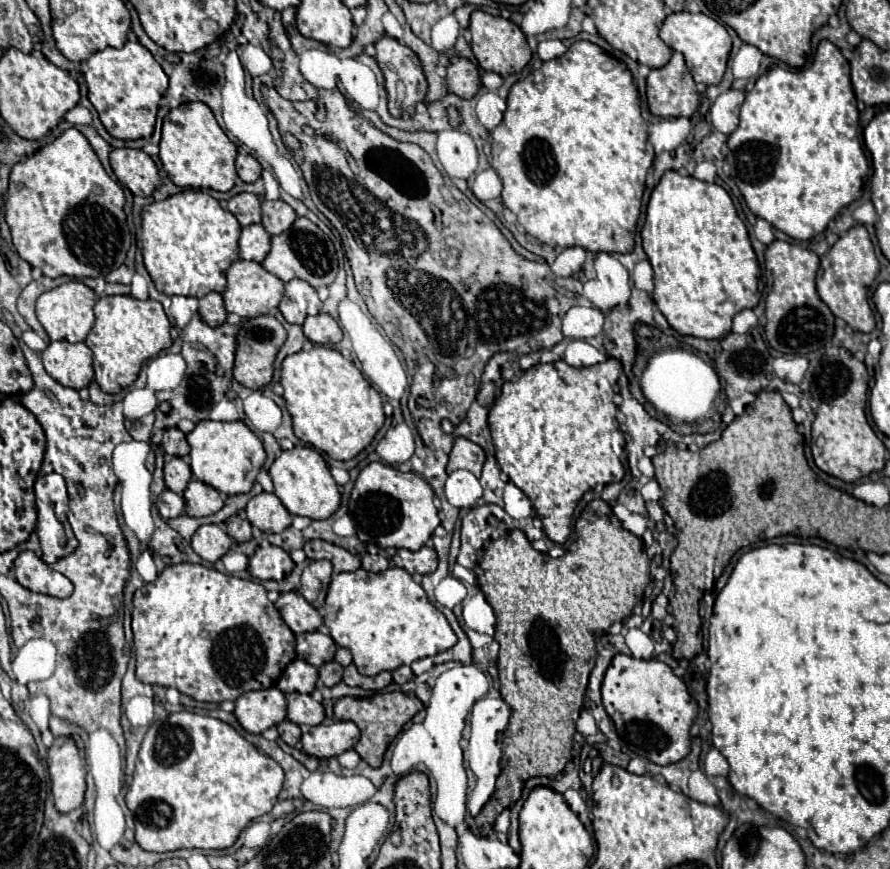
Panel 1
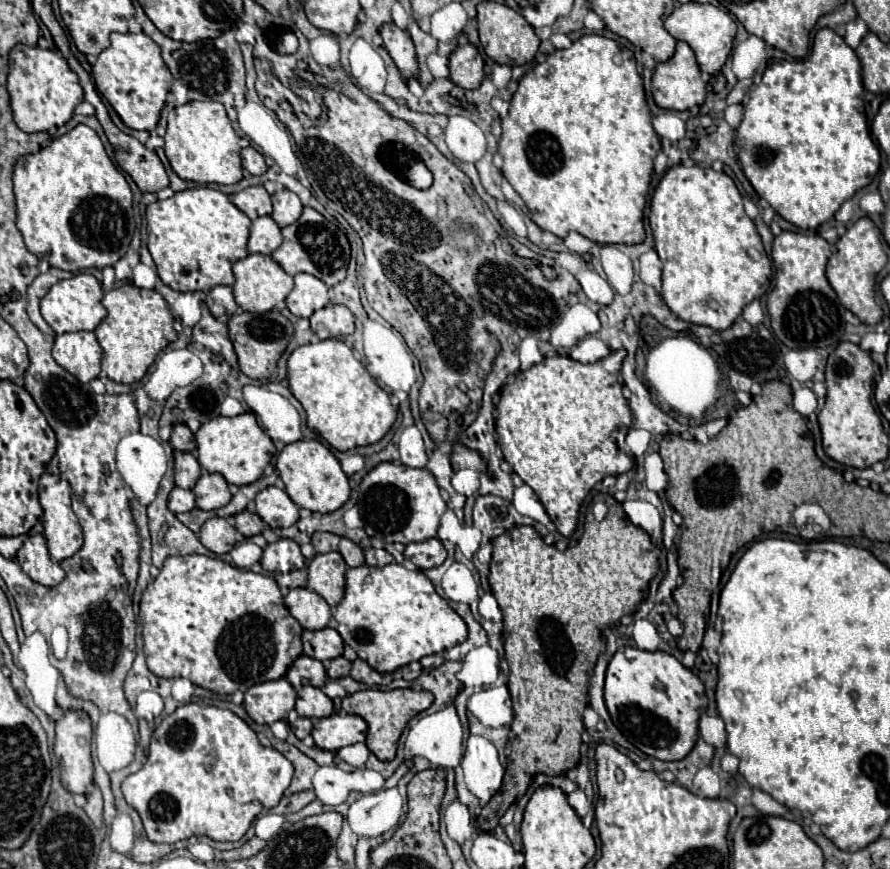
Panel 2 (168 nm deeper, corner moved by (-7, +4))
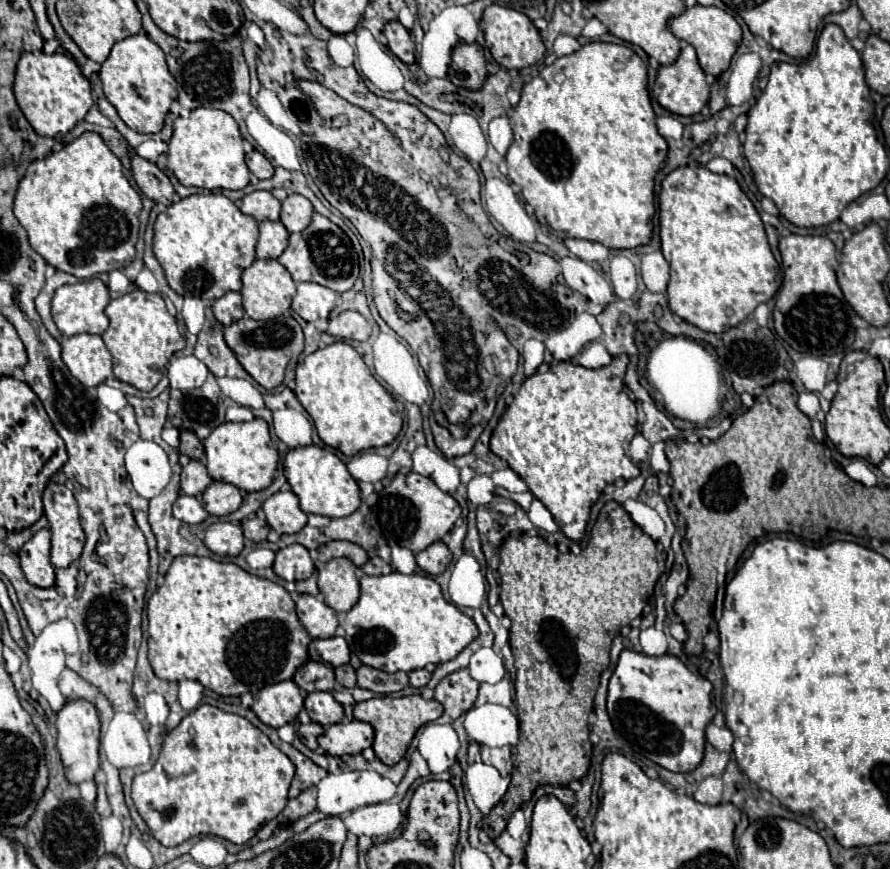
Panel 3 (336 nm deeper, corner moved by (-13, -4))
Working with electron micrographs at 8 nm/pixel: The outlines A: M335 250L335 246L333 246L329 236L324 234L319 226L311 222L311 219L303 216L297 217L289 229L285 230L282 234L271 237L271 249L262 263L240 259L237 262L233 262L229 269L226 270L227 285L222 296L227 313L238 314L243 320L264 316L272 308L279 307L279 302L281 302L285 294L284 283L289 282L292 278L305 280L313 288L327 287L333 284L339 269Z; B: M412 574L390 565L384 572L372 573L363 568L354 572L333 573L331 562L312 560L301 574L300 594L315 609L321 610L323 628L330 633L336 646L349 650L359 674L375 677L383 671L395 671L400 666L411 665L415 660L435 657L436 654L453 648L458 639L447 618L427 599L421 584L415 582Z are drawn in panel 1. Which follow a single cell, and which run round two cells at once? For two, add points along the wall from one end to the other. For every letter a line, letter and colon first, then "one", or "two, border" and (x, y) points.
A: two, border (262, 263), (269, 272), (276, 275), (283, 283)
B: two, border (334, 574), (328, 584), (321, 609)

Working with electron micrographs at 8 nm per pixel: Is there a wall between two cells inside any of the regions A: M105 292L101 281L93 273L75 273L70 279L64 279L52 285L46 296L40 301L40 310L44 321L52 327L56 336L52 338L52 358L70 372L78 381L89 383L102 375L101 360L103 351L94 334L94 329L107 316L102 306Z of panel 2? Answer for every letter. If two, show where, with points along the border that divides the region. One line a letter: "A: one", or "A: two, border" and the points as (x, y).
A: two, border (93, 331), (80, 330), (56, 335)

